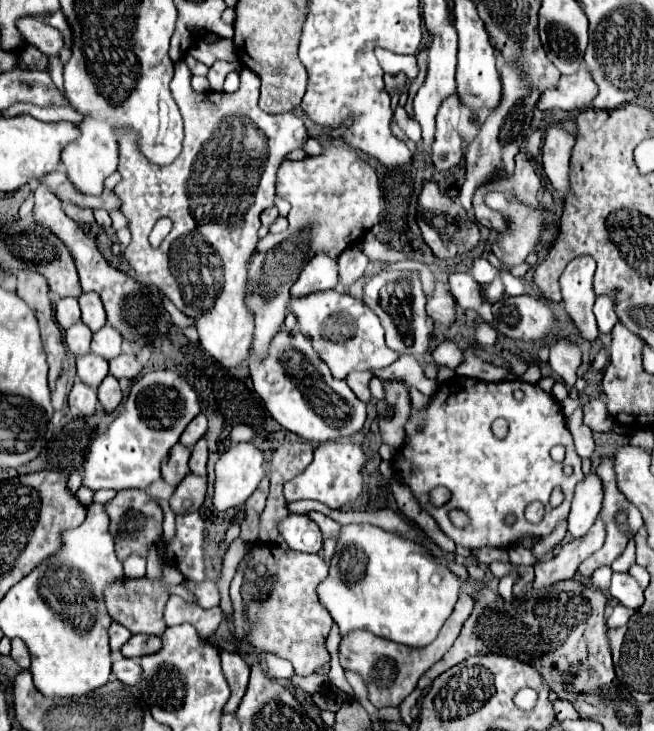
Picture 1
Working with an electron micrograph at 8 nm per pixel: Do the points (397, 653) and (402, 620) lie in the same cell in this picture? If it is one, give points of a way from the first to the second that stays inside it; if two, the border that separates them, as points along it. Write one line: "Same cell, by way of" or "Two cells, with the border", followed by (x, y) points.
Two cells, with the border (361, 629), (372, 632), (375, 636), (395, 641), (397, 644), (404, 644), (411, 648), (424, 648), (437, 638), (441, 628)

